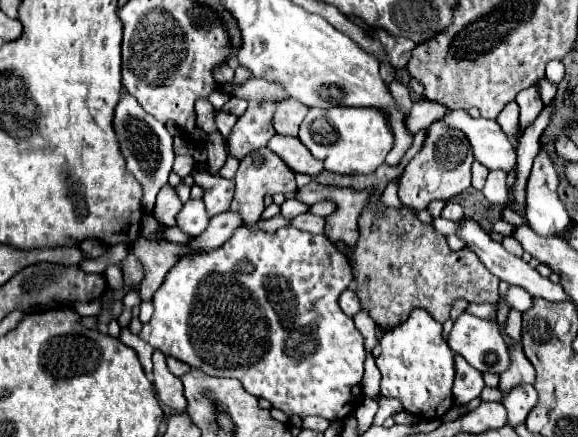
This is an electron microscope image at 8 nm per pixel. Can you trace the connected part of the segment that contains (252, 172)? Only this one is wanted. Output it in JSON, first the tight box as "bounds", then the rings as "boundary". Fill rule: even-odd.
{"bounds":[230,148,296,226],"boundary":[[[260,148],[258,152],[252,152],[250,156],[246,156],[242,162],[240,162],[240,168],[236,172],[236,178],[234,178],[234,184],[236,184],[236,194],[234,194],[234,200],[232,200],[232,206],[230,210],[240,214],[244,226],[254,226],[260,218],[262,218],[262,212],[264,212],[264,194],[276,194],[276,192],[292,192],[296,190],[296,180],[294,180],[294,172],[290,172],[288,164],[282,162],[270,148]]]}

